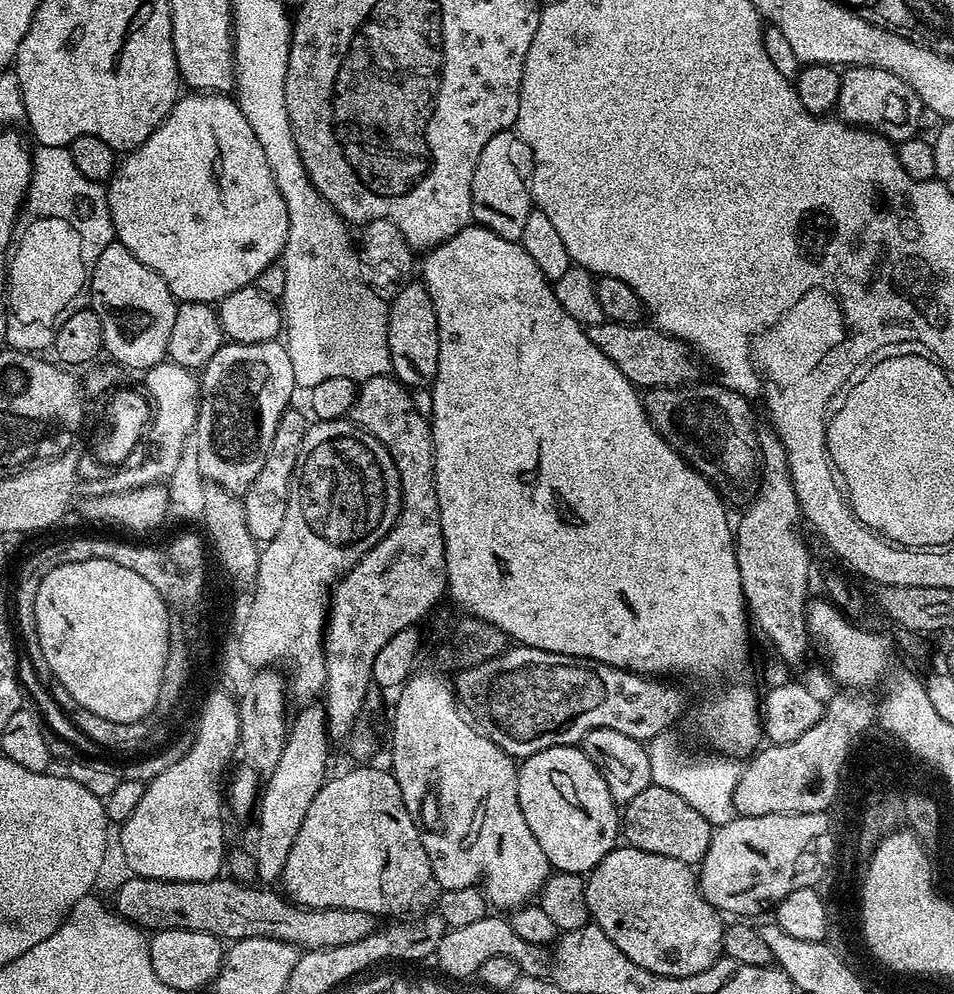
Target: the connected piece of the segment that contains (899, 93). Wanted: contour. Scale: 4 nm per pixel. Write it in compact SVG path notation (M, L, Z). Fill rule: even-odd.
M867 66L849 67L841 75L835 111L845 124L867 128L893 142L913 139L919 133L916 131L920 128L920 119L926 116L924 103L910 85L902 82L902 78L881 68Z

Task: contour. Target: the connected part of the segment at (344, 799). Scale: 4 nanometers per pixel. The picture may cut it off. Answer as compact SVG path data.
M352 766L341 776L325 779L318 794L314 794L314 802L310 802L310 810L306 810L306 818L302 818L298 836L290 846L282 875L287 899L299 907L345 908L362 910L377 918L400 918L415 902L416 895L430 884L430 858L414 826L414 818L410 818L410 810L406 810L406 802L402 802L402 790L398 790L398 782L387 767L374 767Z

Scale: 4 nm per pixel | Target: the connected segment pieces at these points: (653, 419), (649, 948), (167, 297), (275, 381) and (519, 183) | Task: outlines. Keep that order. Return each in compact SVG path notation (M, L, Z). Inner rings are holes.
M715 382L715 384L702 384L691 383L686 384L683 387L658 387L658 388L648 388L647 391L643 393L642 399L644 402L644 409L646 414L650 418L650 422L654 427L656 427L656 433L662 437L662 439L669 444L670 447L676 449L677 454L687 464L691 464L693 470L700 472L707 480L710 480L714 487L716 487L717 492L724 497L725 501L732 502L732 500L744 500L744 502L751 501L757 493L757 488L760 485L760 475L762 465L760 463L760 443L758 442L758 434L756 429L758 427L757 421L752 421L752 408L750 405L749 397L741 396L739 393L735 392L734 389L726 388L720 382Z
M617 846L587 873L584 885L591 923L598 925L630 962L638 962L654 974L689 976L721 959L726 924L700 893L693 865Z
M113 242L106 246L106 250L102 250L102 254L98 254L98 262L94 262L90 281L90 307L98 314L98 318L102 318L104 352L112 355L121 369L124 367L147 370L156 364L165 363L178 301L170 294L166 282L162 282L162 278L154 274L154 270L142 266L142 262L138 262L138 258L134 258L134 254L126 250L126 246Z
M279 339L253 344L220 345L218 354L204 365L200 381L200 413L196 416L194 441L198 448L198 467L205 481L225 488L227 492L242 494L254 482L258 470L266 462L267 452L278 430L279 419L293 403L292 395L298 392L294 378L294 366L290 366L290 354Z
M509 130L494 134L494 138L482 146L482 154L478 154L472 179L472 219L479 227L488 228L502 238L518 242L534 205L529 181L512 161L512 147L517 147L517 144L515 131Z

